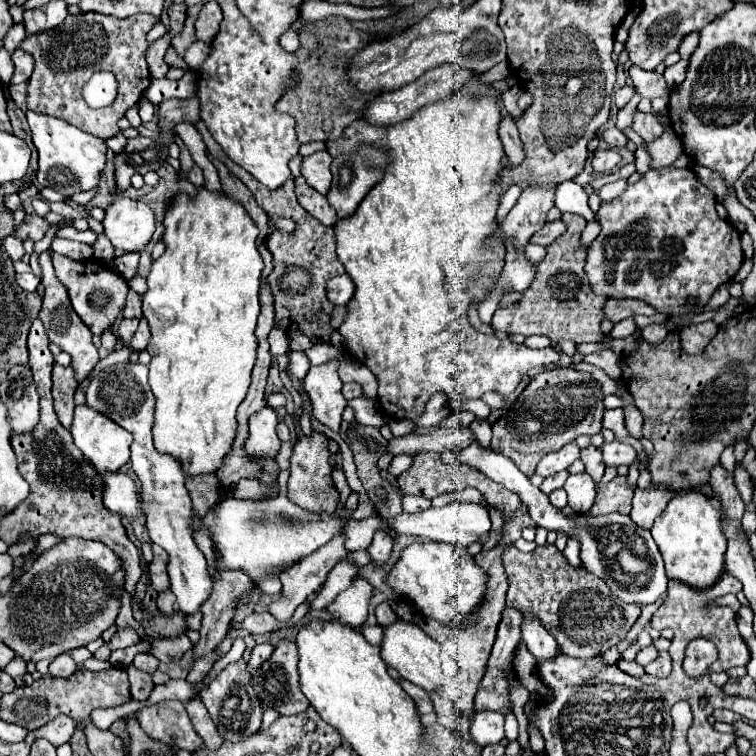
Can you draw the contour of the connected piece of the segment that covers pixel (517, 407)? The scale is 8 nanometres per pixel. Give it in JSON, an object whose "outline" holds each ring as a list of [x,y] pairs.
{"outline":[[[567,368],[541,372],[525,386],[515,404],[493,422],[491,448],[511,458],[521,472],[533,474],[545,454],[561,450],[581,434],[601,432],[601,412],[603,392],[589,374]]]}

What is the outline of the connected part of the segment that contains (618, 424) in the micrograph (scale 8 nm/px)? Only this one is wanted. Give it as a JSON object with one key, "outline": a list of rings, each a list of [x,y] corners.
{"outline":[[[623,408],[605,410],[605,414],[603,414],[603,428],[611,430],[611,432],[615,434],[615,438],[619,438],[621,442],[625,442],[625,444],[633,446],[637,452],[641,452],[641,450],[643,450],[641,442],[639,442],[639,440],[635,440],[635,438],[629,434],[627,426],[625,426],[625,420],[623,420]]]}

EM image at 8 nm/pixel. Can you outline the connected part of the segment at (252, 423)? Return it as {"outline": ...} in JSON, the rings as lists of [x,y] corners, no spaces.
{"outline":[[[265,406],[261,412],[249,418],[249,438],[245,440],[243,446],[249,458],[275,460],[279,456],[281,440],[275,434],[275,426],[277,426],[277,414],[269,406]]]}

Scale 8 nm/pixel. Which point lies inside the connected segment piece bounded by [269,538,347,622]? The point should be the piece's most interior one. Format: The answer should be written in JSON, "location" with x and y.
{"location":[303,580]}

